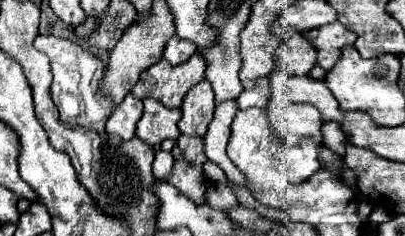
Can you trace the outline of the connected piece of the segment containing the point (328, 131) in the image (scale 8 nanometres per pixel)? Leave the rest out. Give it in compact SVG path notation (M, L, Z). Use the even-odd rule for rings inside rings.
M323 123L323 141L325 141L325 147L329 147L331 151L345 155L345 143L341 139L339 123Z

